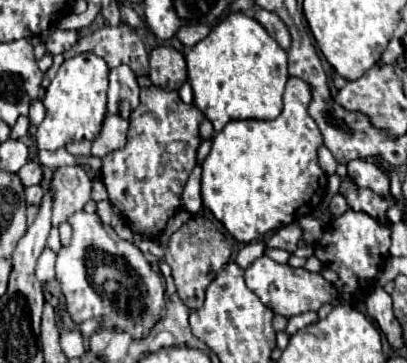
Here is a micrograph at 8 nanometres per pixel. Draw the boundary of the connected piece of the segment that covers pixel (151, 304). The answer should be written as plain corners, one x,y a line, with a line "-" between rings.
81,210
69,218
69,224
73,228
71,244
57,252
55,264
63,296
61,310
75,324
99,318
101,324
97,330
127,332
133,340
147,338
153,326
161,320
167,304
161,274
151,268
135,244
121,240
97,214

